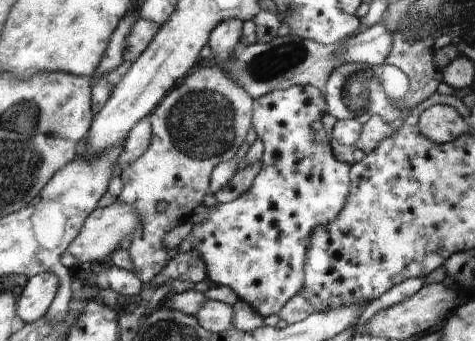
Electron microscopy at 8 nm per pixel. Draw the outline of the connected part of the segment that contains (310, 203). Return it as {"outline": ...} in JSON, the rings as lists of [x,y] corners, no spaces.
{"outline":[[[294,85],[284,90],[271,90],[269,93],[262,95],[254,100],[253,109],[253,129],[257,137],[261,140],[264,147],[262,153],[261,169],[255,176],[252,186],[241,197],[234,199],[230,202],[217,203],[215,207],[208,209],[207,221],[199,225],[192,227],[194,235],[193,248],[195,248],[201,255],[204,261],[206,269],[207,279],[209,279],[214,286],[227,285],[234,289],[234,292],[238,295],[238,299],[242,299],[245,303],[254,307],[264,318],[277,315],[279,311],[283,310],[286,303],[294,298],[295,295],[302,291],[302,285],[304,280],[304,267],[305,255],[309,247],[310,235],[316,226],[327,225],[330,221],[333,221],[343,205],[347,195],[349,195],[349,165],[343,160],[337,161],[337,156],[333,155],[334,151],[331,151],[333,145],[329,145],[329,139],[327,139],[327,133],[321,125],[321,117],[325,113],[325,101],[319,93],[319,88],[312,85]]]}

